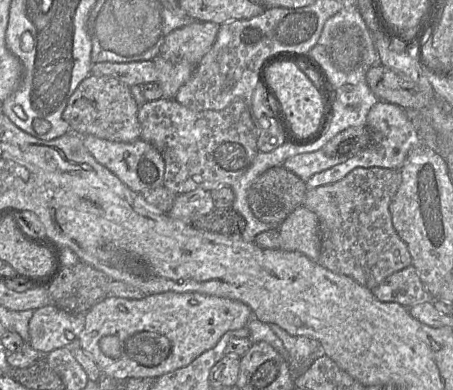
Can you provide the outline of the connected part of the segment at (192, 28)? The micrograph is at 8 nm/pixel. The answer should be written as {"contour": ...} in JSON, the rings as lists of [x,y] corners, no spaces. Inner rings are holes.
{"contour":[[[194,21],[175,29],[164,39],[157,55],[152,59],[157,70],[156,83],[160,86],[165,99],[174,99],[180,87],[185,84],[192,72],[214,44],[220,25],[214,22]]]}

